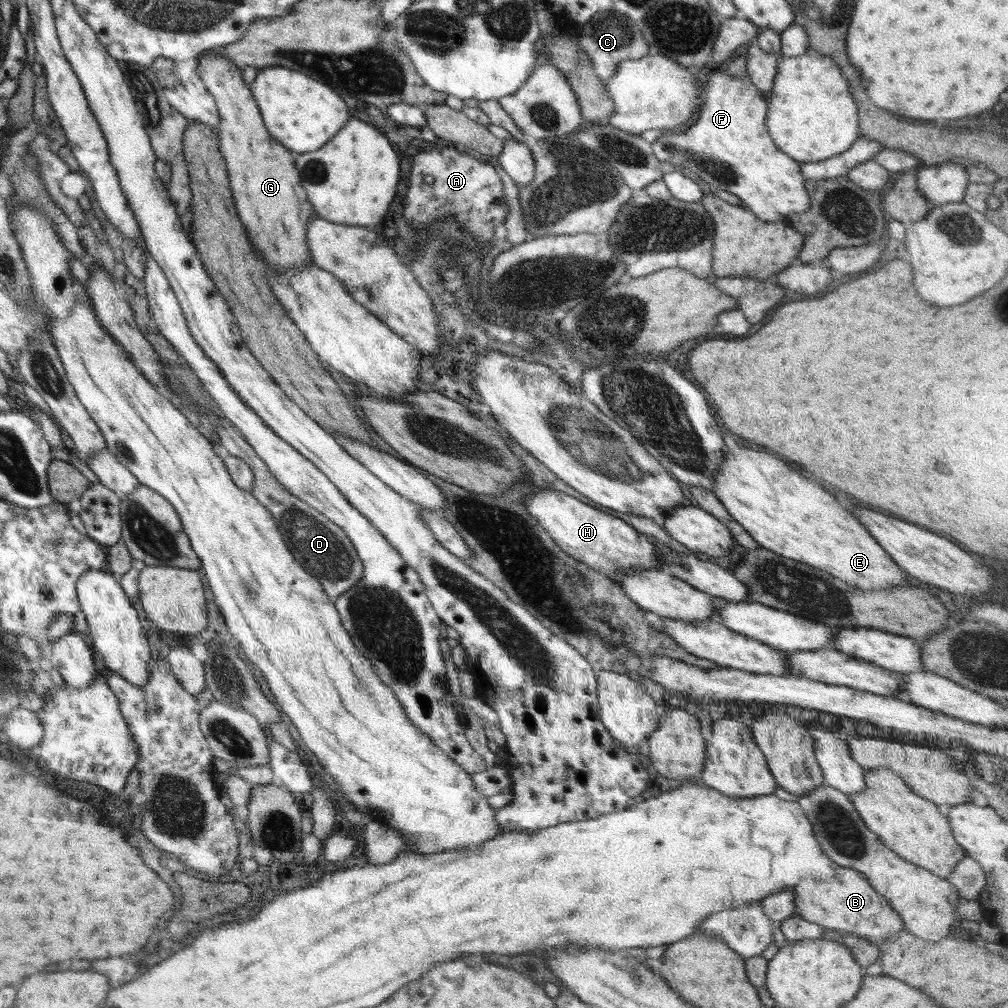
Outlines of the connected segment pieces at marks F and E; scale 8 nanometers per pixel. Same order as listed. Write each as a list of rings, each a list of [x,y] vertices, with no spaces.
[[[720,69],[719,71],[714,71],[708,76],[706,76],[706,82],[704,82],[704,96],[706,96],[706,100],[704,100],[704,106],[703,108],[699,106],[700,110],[700,116],[695,116],[695,122],[696,124],[692,124],[688,130],[684,130],[684,132],[680,132],[680,134],[669,132],[666,134],[663,134],[661,137],[654,142],[654,144],[651,144],[652,150],[654,152],[654,156],[660,160],[660,162],[670,162],[670,164],[674,164],[674,168],[684,168],[686,170],[686,173],[690,172],[690,174],[693,178],[696,180],[700,178],[702,182],[707,182],[712,186],[712,189],[723,189],[726,190],[726,192],[732,192],[732,194],[735,194],[737,197],[740,198],[740,201],[742,201],[742,205],[747,207],[752,213],[754,213],[759,219],[762,219],[766,222],[774,222],[774,221],[782,221],[784,220],[789,214],[792,213],[801,213],[805,210],[808,210],[810,208],[811,200],[810,200],[810,194],[806,192],[804,183],[805,183],[805,176],[800,172],[800,167],[802,162],[794,160],[793,158],[790,158],[787,154],[784,154],[778,146],[776,146],[776,143],[772,140],[772,137],[768,135],[768,129],[766,129],[766,115],[768,110],[767,100],[760,95],[760,90],[752,84],[752,82],[748,78],[732,78],[732,76],[728,76],[726,74],[725,69]]]
[[[725,445],[725,461],[715,472],[712,492],[760,547],[784,558],[818,566],[860,590],[891,589],[912,580],[862,524],[858,528],[858,520],[846,508],[842,510],[838,500],[776,456],[744,447],[730,450]]]

